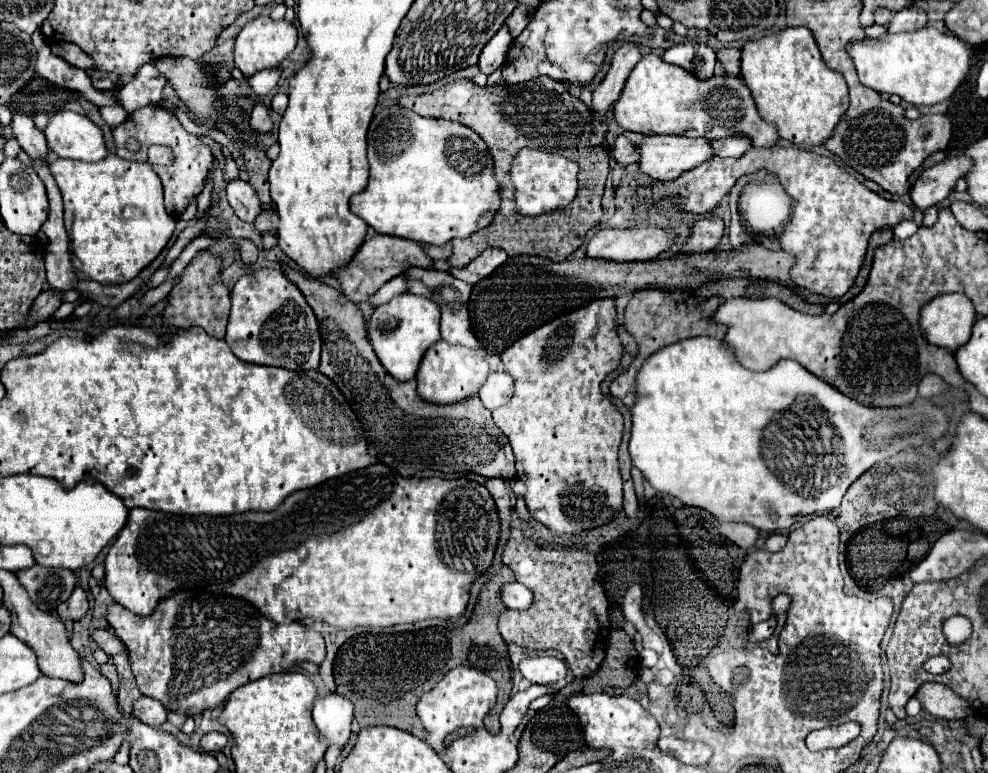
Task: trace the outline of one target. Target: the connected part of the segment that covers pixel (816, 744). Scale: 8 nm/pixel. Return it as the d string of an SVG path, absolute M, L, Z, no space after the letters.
M841 724L835 728L825 728L825 730L815 730L807 736L807 746L811 750L827 750L827 748L837 748L847 742L851 742L855 736L859 736L859 726L857 724Z

